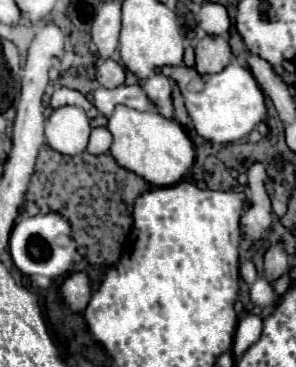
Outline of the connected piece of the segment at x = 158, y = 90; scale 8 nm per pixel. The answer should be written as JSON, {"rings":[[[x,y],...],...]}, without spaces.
{"rings":[[[162,73],[148,77],[148,81],[142,83],[142,89],[146,93],[146,97],[150,97],[150,101],[154,101],[156,111],[166,117],[172,119],[174,115],[174,107],[172,107],[172,83],[170,79],[166,79]]]}

